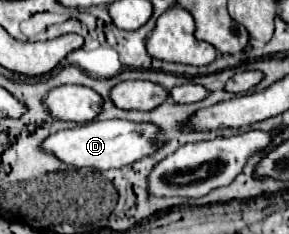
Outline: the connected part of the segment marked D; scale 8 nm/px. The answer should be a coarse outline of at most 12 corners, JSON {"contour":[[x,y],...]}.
{"contour":[[95,120],[41,150],[73,168],[121,168],[155,150],[155,128]]}

